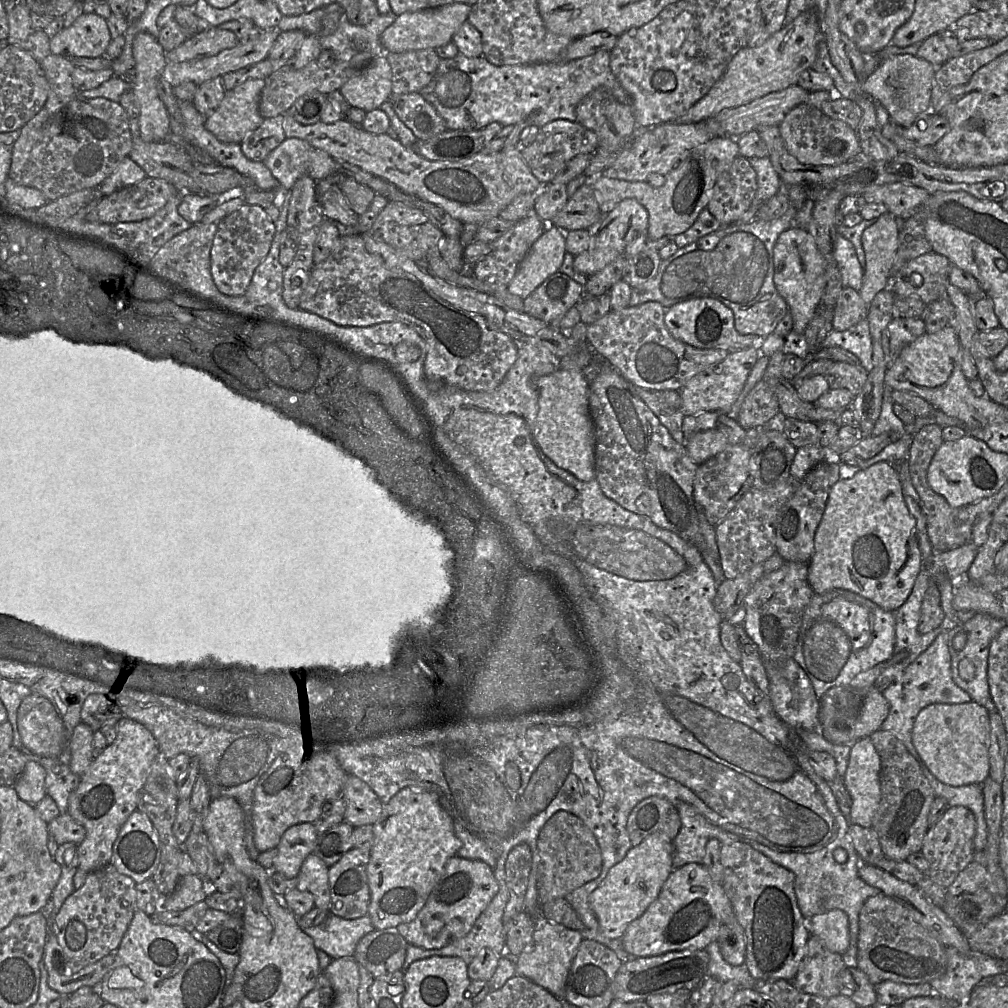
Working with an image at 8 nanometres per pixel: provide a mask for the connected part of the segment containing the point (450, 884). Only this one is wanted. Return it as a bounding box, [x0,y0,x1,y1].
[397,857,499,949]

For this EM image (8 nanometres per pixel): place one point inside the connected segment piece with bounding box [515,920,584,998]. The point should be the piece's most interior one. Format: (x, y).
(547, 962)

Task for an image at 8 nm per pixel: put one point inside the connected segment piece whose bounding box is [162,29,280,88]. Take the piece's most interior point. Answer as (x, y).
(256, 49)

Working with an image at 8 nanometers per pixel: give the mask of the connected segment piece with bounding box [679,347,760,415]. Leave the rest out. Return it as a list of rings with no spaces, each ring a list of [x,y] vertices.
[[[757,347],[730,352],[718,364],[701,371],[692,377],[680,390],[681,410],[684,415],[696,415],[701,412],[726,414],[741,394],[746,380],[759,358]]]

